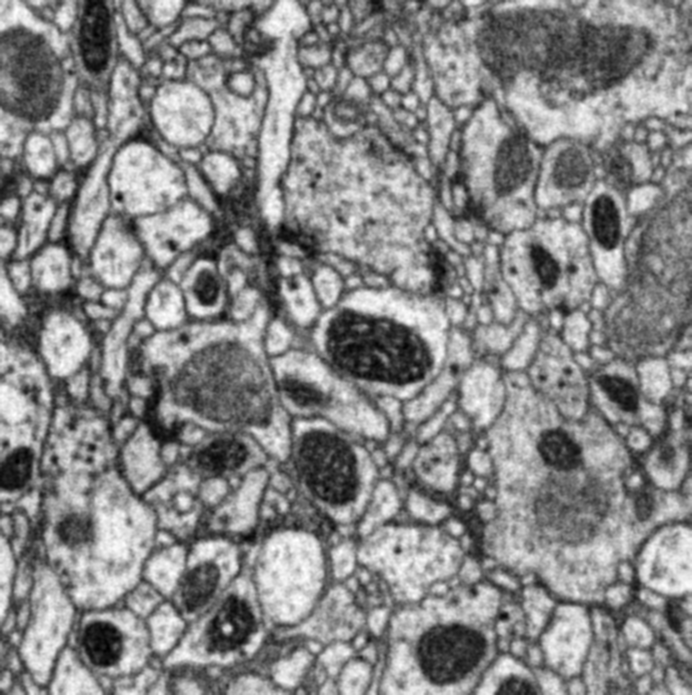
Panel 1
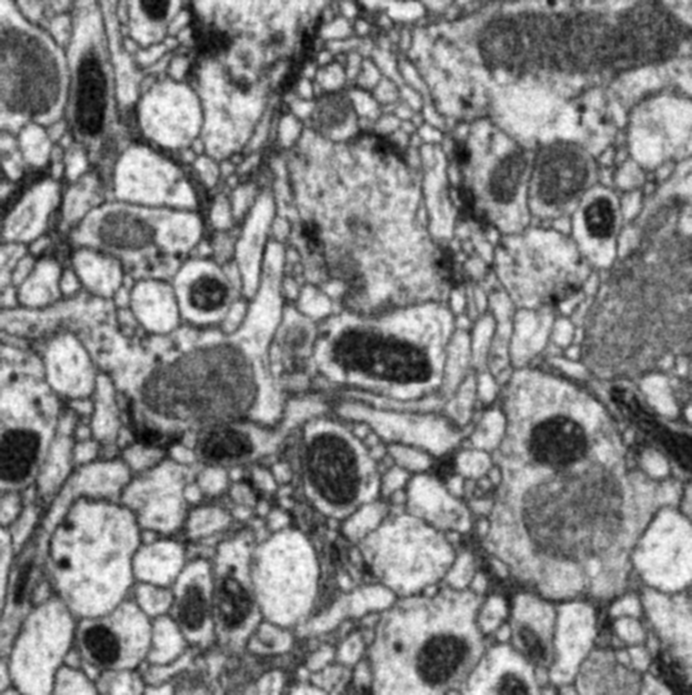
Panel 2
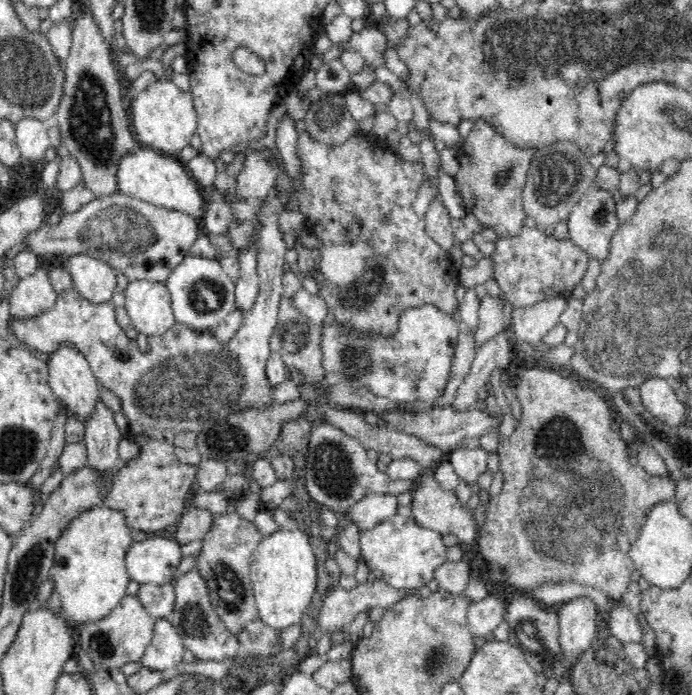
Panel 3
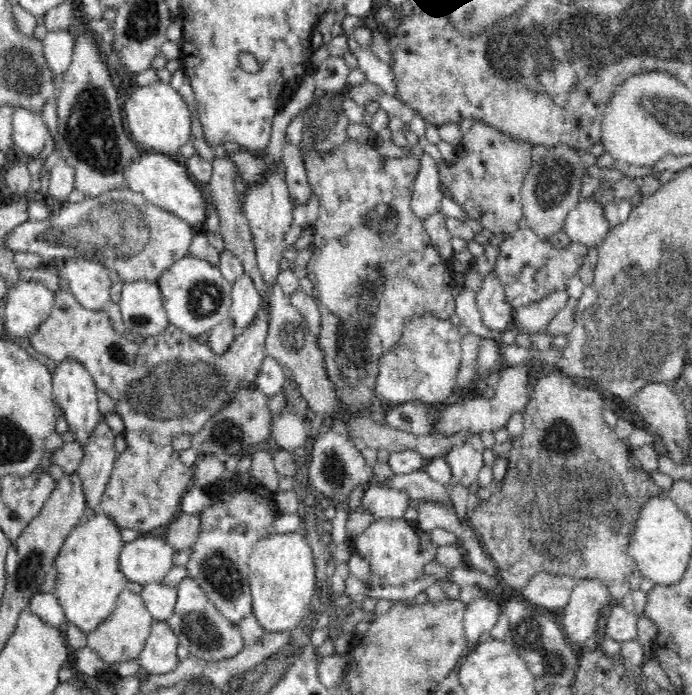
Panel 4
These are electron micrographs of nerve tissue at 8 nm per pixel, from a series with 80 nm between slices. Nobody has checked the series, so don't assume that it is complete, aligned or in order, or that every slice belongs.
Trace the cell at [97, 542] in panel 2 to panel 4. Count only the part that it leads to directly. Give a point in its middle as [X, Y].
[89, 581]

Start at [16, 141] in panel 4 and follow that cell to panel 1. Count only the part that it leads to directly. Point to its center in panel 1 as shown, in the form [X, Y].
[38, 155]

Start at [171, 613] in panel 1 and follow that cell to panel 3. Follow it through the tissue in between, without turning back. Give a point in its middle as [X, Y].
[166, 649]

